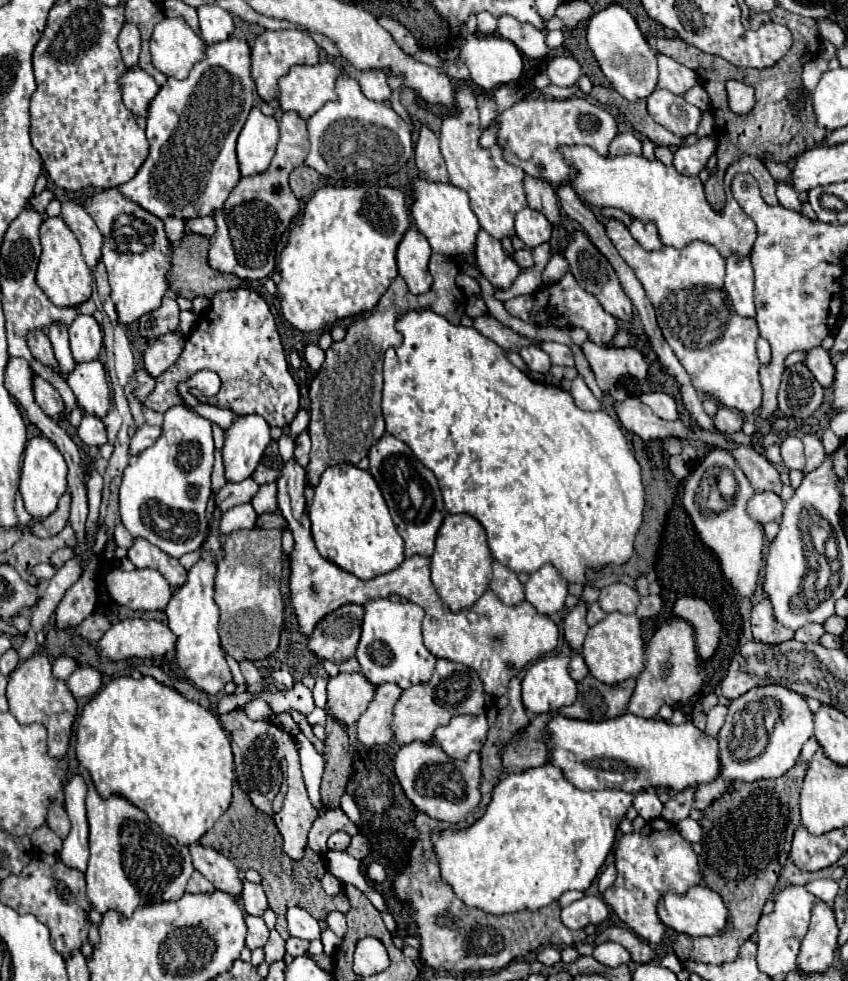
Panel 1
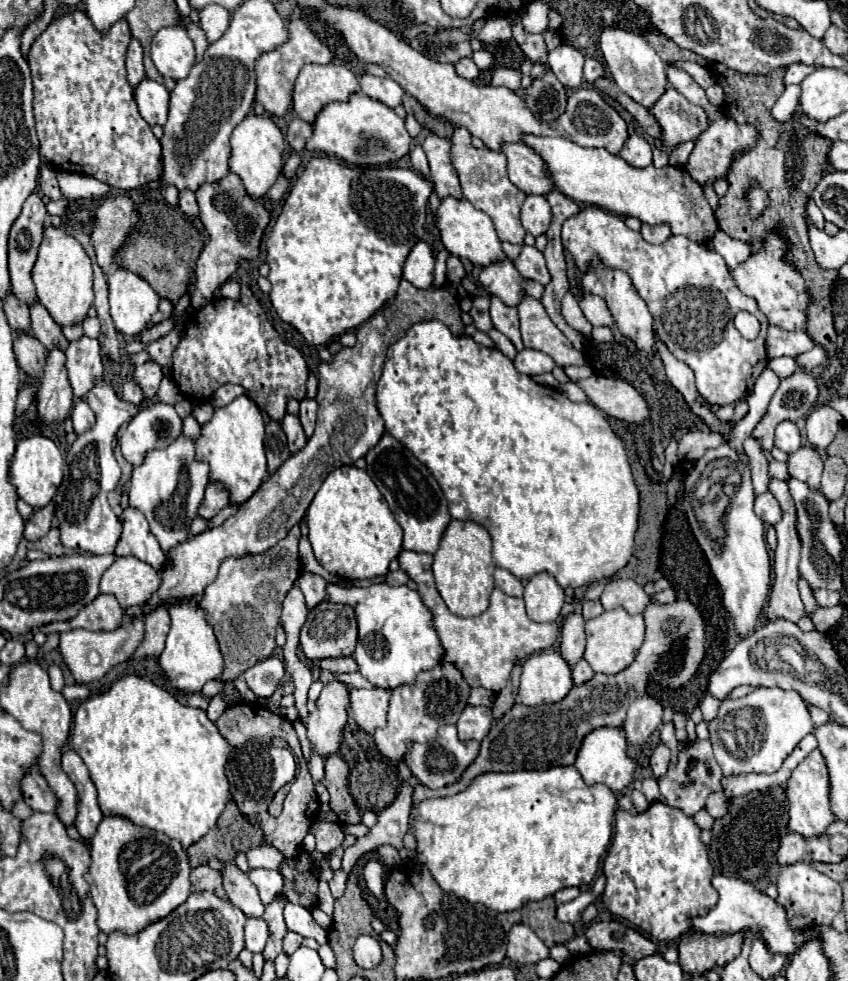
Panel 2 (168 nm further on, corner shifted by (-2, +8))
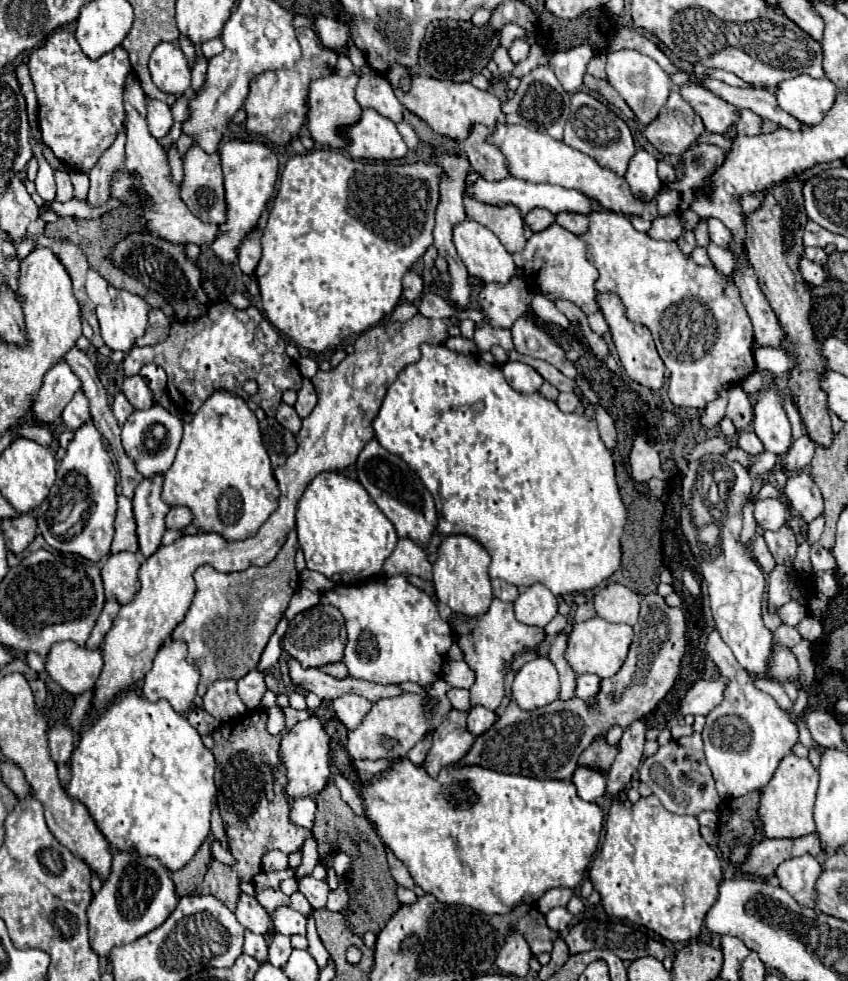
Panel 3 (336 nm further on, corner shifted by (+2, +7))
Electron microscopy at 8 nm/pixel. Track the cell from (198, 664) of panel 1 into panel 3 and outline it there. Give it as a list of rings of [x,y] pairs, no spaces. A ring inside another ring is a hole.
[[[168,641],[160,647],[160,651],[154,657],[154,667],[146,673],[144,685],[142,685],[142,697],[150,703],[158,699],[166,699],[176,713],[186,713],[192,707],[192,701],[196,697],[196,685],[198,685],[200,673],[194,663],[188,663],[186,659],[186,645],[182,641]]]

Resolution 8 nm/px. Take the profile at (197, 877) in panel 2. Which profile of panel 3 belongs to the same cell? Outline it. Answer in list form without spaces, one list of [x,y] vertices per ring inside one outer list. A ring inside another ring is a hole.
[[[264,709],[254,711],[252,715],[244,717],[242,721],[236,723],[226,723],[222,725],[218,731],[212,733],[214,737],[214,759],[216,759],[216,803],[224,821],[224,829],[228,835],[228,845],[230,845],[230,853],[236,859],[234,865],[224,865],[220,861],[212,861],[208,865],[208,873],[202,881],[202,885],[198,887],[200,895],[214,895],[216,899],[220,899],[230,911],[236,911],[236,903],[240,897],[240,881],[248,881],[252,883],[254,875],[260,873],[262,867],[262,857],[272,851],[278,849],[286,855],[300,851],[304,841],[308,837],[312,837],[310,829],[304,827],[296,827],[290,823],[288,813],[290,813],[290,801],[284,799],[284,807],[274,807],[264,793],[264,781],[260,777],[260,763],[266,763],[272,767],[272,771],[278,769],[278,745],[280,745],[280,737],[284,733],[278,735],[270,735],[266,729],[266,721],[268,721],[268,713]]]

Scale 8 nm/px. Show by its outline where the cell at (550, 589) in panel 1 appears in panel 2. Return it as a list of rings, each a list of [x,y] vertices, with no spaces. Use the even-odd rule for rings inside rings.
[[[548,572],[534,574],[524,588],[526,612],[536,622],[552,622],[564,606],[564,588]]]

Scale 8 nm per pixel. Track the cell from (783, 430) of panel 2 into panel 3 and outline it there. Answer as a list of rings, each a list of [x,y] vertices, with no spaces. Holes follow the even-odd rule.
[[[754,369],[748,373],[740,387],[756,399],[754,403],[754,433],[762,441],[764,449],[782,455],[790,443],[790,421],[784,411],[784,399],[780,397],[780,389],[776,385],[776,375],[770,371]]]

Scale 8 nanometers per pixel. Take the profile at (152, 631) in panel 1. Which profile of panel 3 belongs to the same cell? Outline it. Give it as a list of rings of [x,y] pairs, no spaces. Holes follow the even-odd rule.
[[[62,641],[50,649],[46,671],[66,693],[82,695],[100,677],[102,653],[100,649],[88,651],[72,641]]]

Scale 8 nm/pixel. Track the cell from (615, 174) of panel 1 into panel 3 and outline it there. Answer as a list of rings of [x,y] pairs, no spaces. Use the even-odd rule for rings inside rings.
[[[496,123],[496,129],[490,133],[490,137],[486,137],[486,141],[490,141],[502,151],[508,165],[508,173],[516,179],[530,181],[530,183],[554,183],[554,185],[580,189],[582,193],[588,193],[588,197],[596,199],[604,209],[614,211],[614,213],[640,215],[648,221],[654,221],[658,217],[656,199],[652,199],[650,203],[642,203],[640,199],[634,199],[634,195],[628,189],[628,183],[622,177],[616,177],[608,169],[602,169],[586,153],[576,151],[568,147],[566,143],[556,141],[544,133],[530,131],[522,125]]]

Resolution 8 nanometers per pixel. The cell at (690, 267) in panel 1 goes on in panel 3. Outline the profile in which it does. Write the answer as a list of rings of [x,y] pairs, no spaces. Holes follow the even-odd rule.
[[[594,211],[590,215],[590,229],[582,235],[588,245],[588,259],[596,265],[600,279],[596,283],[598,293],[616,293],[624,307],[626,317],[632,323],[640,323],[652,331],[658,353],[670,371],[668,397],[674,405],[704,409],[706,403],[718,397],[720,385],[738,385],[744,375],[754,369],[752,355],[752,323],[740,305],[740,295],[736,287],[724,283],[714,267],[700,267],[690,257],[684,257],[674,241],[656,241],[646,233],[632,227],[630,219],[622,213]]]

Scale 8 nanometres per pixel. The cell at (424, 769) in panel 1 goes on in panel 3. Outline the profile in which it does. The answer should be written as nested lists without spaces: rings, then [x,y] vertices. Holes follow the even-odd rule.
[[[452,709],[446,715],[446,719],[438,725],[438,729],[434,733],[432,749],[424,761],[424,765],[428,765],[428,773],[432,773],[432,777],[436,777],[440,767],[458,763],[472,747],[474,735],[466,729],[466,717],[468,717],[468,711]]]

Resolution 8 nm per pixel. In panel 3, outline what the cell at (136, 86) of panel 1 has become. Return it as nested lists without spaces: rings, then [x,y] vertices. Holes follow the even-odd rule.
[[[148,99],[148,127],[150,127],[152,137],[156,139],[162,139],[168,135],[172,127],[172,111],[166,103]]]

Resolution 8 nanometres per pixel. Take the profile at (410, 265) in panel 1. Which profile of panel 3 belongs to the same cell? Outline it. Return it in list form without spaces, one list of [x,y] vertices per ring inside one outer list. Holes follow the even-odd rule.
[[[410,271],[402,281],[402,297],[408,303],[416,303],[422,297],[422,291],[424,291],[422,277],[416,271]]]

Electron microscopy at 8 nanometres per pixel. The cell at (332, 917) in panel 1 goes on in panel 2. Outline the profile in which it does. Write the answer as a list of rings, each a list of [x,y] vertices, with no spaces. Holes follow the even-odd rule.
[[[412,778],[410,784],[404,784],[404,786],[402,786],[402,792],[398,794],[398,798],[396,798],[388,808],[384,808],[384,810],[378,814],[378,822],[376,822],[376,826],[370,828],[366,836],[356,838],[356,842],[354,842],[352,846],[344,848],[342,868],[340,868],[340,870],[334,870],[334,878],[330,880],[330,890],[332,890],[332,896],[334,896],[336,900],[342,898],[342,894],[344,894],[344,890],[346,890],[348,874],[350,874],[352,866],[356,864],[356,860],[358,860],[362,854],[376,850],[380,844],[390,844],[390,846],[398,848],[398,852],[400,852],[400,856],[402,856],[404,862],[414,862],[414,860],[416,860],[416,852],[410,852],[410,850],[406,850],[406,848],[402,846],[402,838],[404,838],[404,834],[408,832],[408,818],[410,818],[410,810],[412,810],[412,788],[414,788],[416,784],[418,784],[416,778]]]

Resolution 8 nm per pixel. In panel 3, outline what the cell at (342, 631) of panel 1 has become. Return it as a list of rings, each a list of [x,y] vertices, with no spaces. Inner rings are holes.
[[[316,605],[312,609],[298,613],[290,621],[288,631],[282,639],[282,649],[286,653],[290,653],[290,657],[298,659],[300,665],[304,665],[304,667],[322,667],[322,665],[328,665],[328,663],[342,661],[344,645],[346,645],[344,617],[332,605]]]

